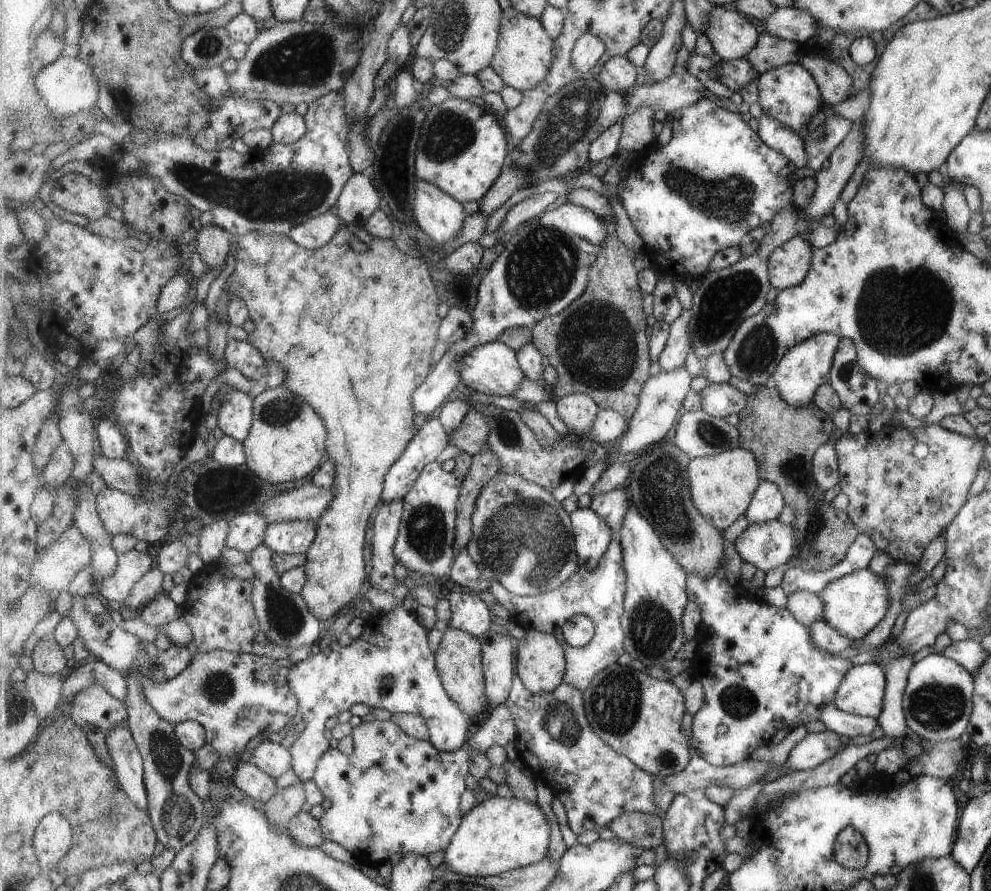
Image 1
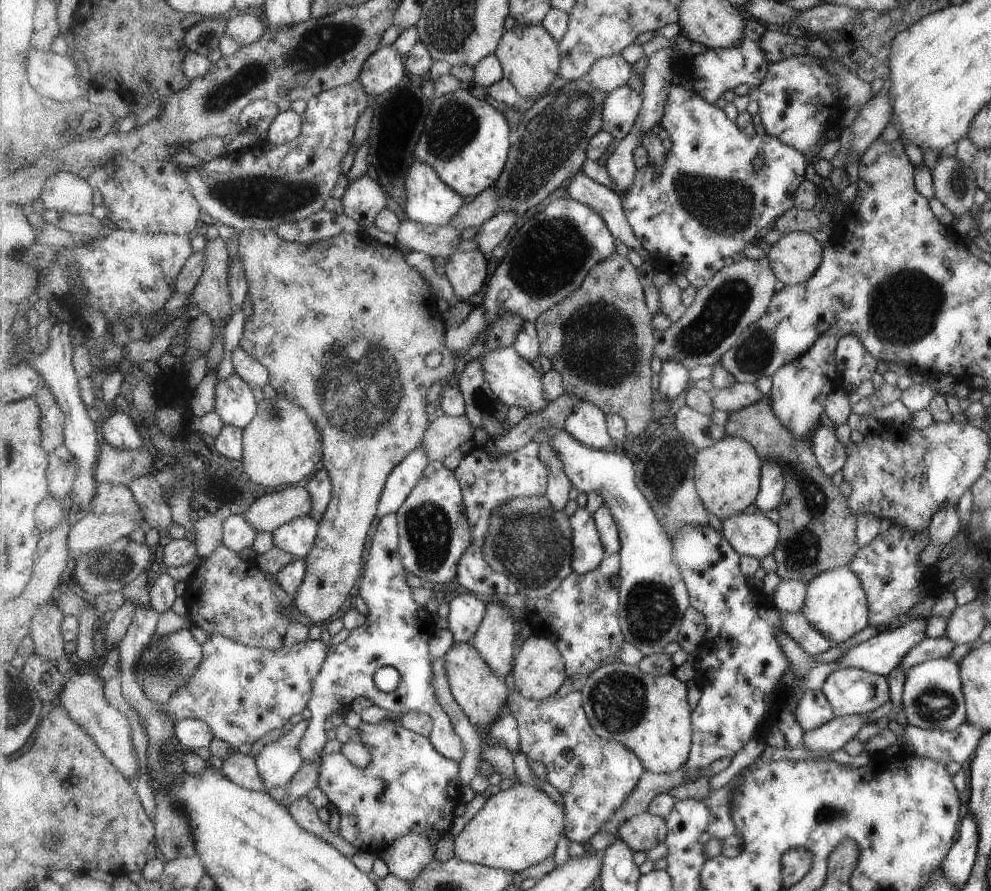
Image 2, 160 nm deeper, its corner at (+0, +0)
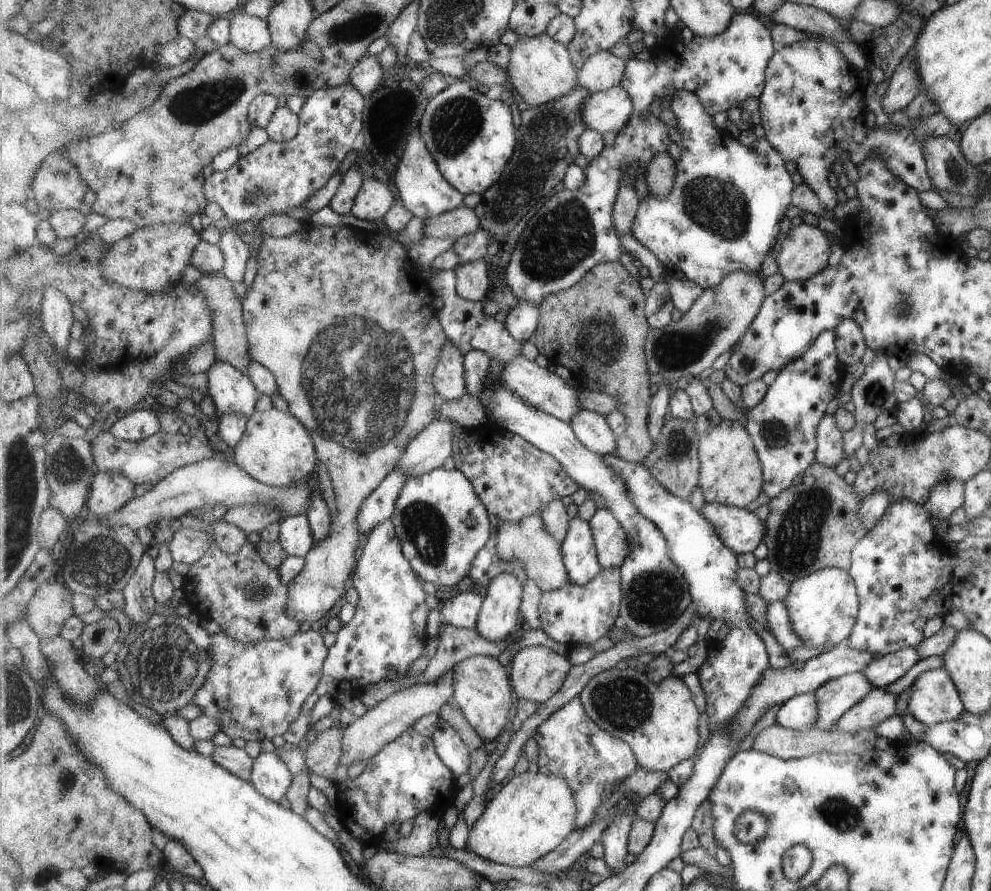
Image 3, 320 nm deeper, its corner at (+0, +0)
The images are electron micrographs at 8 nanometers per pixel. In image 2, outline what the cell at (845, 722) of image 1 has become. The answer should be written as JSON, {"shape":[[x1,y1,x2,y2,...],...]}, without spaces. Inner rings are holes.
{"shape":[[805,689,799,701,795,719,803,732,813,730,834,717,830,704,819,689]]}

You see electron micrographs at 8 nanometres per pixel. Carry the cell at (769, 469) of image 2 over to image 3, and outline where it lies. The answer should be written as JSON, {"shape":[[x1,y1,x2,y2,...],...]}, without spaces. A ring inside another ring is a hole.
{"shape":[[831,329,821,331,818,337,797,358,784,366,770,384,765,398,748,412,746,429,752,434,764,466,764,492,769,498,778,497,794,483,816,458,816,429,825,412,827,402,837,395,836,346]]}

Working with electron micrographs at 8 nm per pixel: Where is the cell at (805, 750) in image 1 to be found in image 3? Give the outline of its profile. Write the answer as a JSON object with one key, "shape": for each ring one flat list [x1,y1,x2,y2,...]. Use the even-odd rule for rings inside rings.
{"shape":[[873,687,842,715,831,729,854,733,879,725,887,717,895,715,896,698,896,694,887,692,884,687]]}

